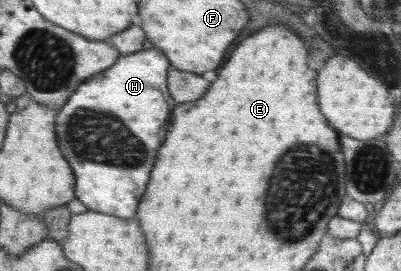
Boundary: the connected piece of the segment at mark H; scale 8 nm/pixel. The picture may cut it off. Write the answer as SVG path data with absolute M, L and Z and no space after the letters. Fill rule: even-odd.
M155 48L120 56L111 66L111 71L103 71L103 75L95 75L95 79L82 82L78 86L79 91L75 91L75 99L67 101L67 105L57 110L57 140L63 143L63 151L67 151L71 167L75 167L77 192L74 196L89 210L119 216L121 219L137 216L135 213L138 211L139 199L145 193L157 149L161 147L167 133L167 119L175 107L173 98L169 97L167 91L167 58ZM89 153L107 155L109 159L105 159L105 163L95 163L95 155L89 157Z

